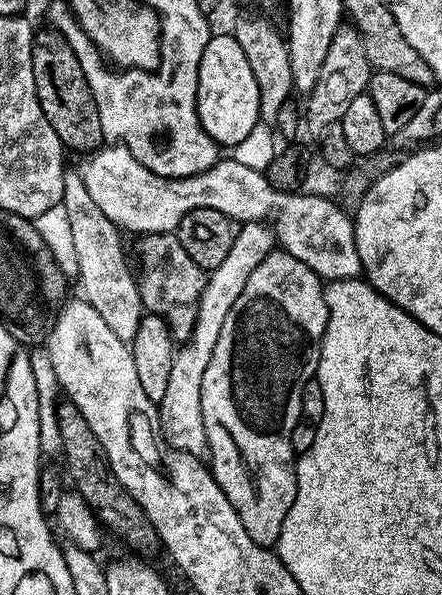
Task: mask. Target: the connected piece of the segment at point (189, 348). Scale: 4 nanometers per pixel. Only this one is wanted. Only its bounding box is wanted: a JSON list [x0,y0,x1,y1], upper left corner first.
[158,222,277,456]

